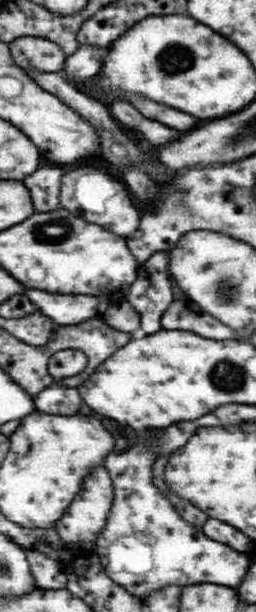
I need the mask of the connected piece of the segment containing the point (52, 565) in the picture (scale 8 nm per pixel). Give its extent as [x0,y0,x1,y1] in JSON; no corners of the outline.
[29,551,67,590]

